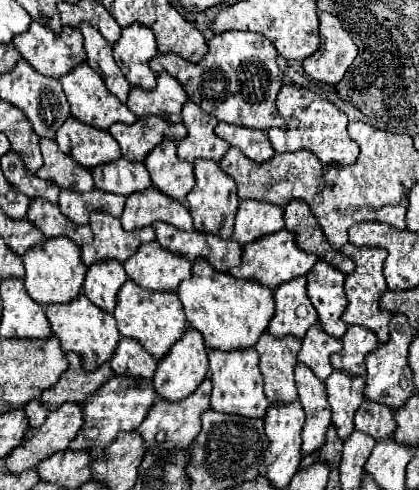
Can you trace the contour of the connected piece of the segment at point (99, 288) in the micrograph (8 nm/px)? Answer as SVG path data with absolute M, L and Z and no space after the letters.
M103 259L89 267L83 283L83 293L103 311L113 311L115 295L125 281L127 273L123 263L117 259Z

